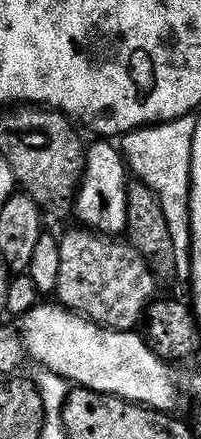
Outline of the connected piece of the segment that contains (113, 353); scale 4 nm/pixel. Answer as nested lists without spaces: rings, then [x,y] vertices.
[[[50,301],[43,302],[46,303],[43,307],[32,308],[23,317],[22,329],[20,328],[26,354],[31,360],[35,359],[39,363],[39,368],[56,373],[71,385],[87,387],[88,390],[101,395],[114,395],[117,399],[127,399],[129,403],[139,403],[151,411],[177,412],[177,407],[182,403],[182,387],[174,376],[175,368],[152,353],[145,338],[137,330],[112,331],[107,327],[99,327],[82,315],[76,315],[61,305],[48,302]]]

